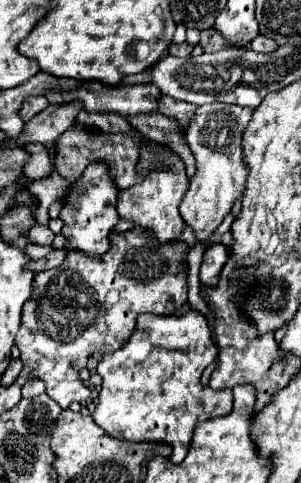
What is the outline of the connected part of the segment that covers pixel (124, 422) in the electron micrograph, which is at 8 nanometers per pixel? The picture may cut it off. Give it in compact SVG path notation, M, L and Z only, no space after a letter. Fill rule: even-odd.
M189 311L183 317L173 315L151 315L145 313L137 319L135 331L129 337L129 341L113 351L101 357L97 365L97 373L103 377L103 385L99 391L99 405L93 411L93 421L109 435L121 441L159 441L171 445L173 453L169 457L171 463L181 463L187 455L193 429L199 421L223 417L231 413L233 407L233 391L213 391L211 387L201 385L201 373L203 369L213 363L217 357L217 347L211 341L207 319L197 313Z

